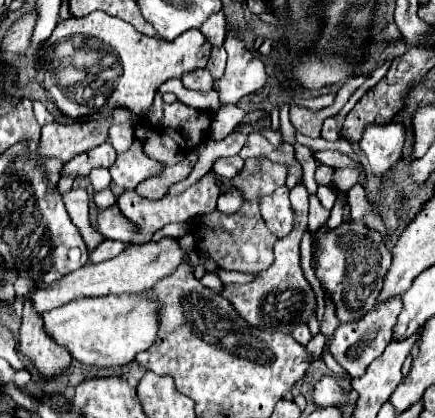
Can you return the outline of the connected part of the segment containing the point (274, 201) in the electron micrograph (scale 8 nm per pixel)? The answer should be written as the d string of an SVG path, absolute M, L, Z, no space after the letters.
M281 186L277 192L263 196L263 220L277 238L283 238L287 232L291 232L293 210L289 202L289 188Z

